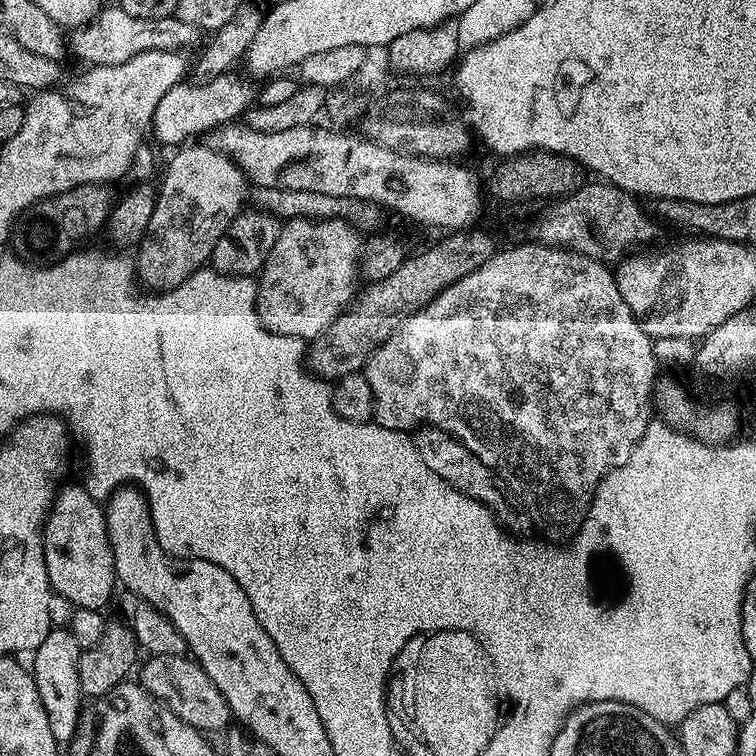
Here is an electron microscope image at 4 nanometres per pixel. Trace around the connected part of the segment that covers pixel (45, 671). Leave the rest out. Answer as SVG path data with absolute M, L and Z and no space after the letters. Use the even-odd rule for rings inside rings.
M53 631L50 642L39 644L34 653L36 668L34 675L38 694L42 698L42 706L46 709L46 718L50 722L50 734L54 734L57 745L71 745L72 739L76 737L76 729L82 723L80 717L80 683L78 682L78 662L82 649L79 642L71 631Z

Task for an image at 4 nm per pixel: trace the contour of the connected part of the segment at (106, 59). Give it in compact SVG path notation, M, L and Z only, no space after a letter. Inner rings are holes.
M104 6L87 24L71 29L70 52L71 55L73 52L84 66L114 66L122 62L130 62L130 58L143 52L175 49L180 32L176 28L171 28L170 24L133 16L124 6L119 8Z

